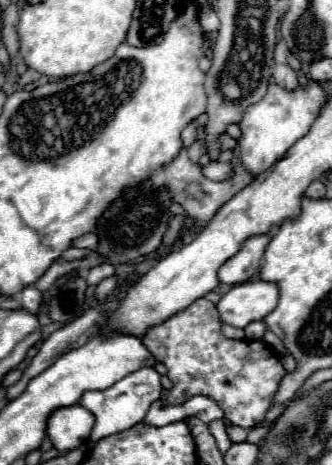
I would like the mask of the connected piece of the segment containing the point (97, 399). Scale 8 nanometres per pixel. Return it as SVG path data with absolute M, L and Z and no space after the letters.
M143 367L127 377L123 377L121 381L117 381L115 385L111 385L109 389L103 391L87 391L81 397L81 405L87 407L93 415L95 415L95 427L91 431L89 437L89 447L92 449L97 441L101 441L103 437L127 431L131 427L135 427L137 423L143 421L143 415L147 415L149 407L153 401L159 399L161 395L161 375L153 369L153 367Z

